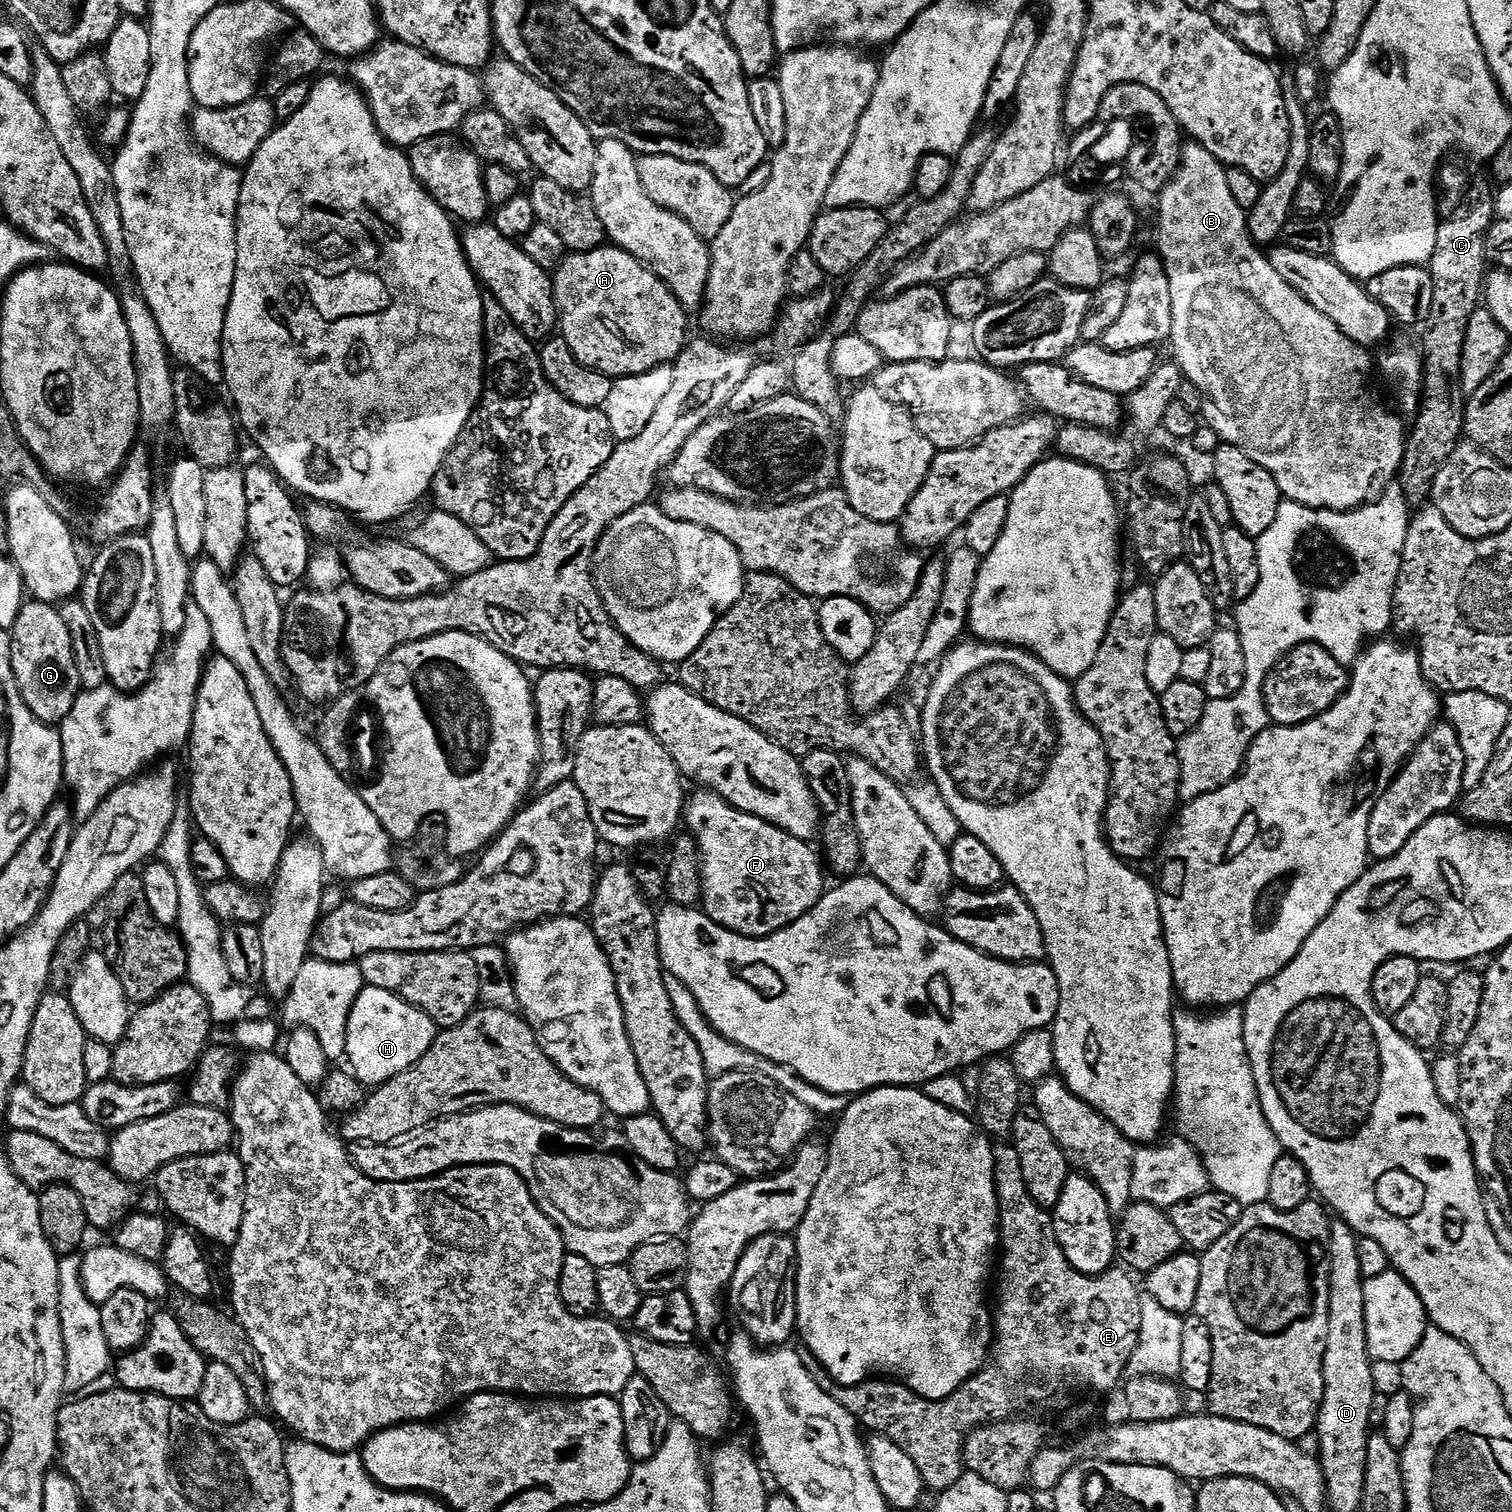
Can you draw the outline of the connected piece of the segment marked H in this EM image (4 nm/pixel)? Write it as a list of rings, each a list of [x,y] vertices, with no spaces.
[[[363,987],[350,1010],[346,1060],[366,1086],[379,1086],[414,1066],[436,1041],[438,1029],[425,1012],[407,1004],[395,992]]]

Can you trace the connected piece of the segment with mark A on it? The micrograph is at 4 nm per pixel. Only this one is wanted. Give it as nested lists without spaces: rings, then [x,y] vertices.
[[[605,246],[589,252],[572,252],[555,269],[554,287],[562,319],[562,339],[580,362],[602,374],[619,378],[648,372],[659,364],[672,364],[685,344],[689,343],[689,313],[680,299],[651,267],[626,250]]]

